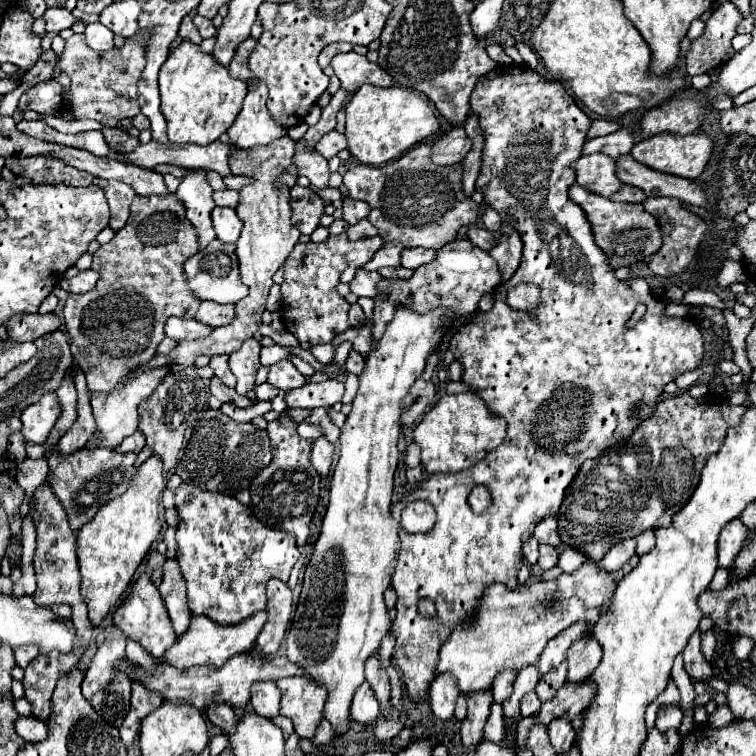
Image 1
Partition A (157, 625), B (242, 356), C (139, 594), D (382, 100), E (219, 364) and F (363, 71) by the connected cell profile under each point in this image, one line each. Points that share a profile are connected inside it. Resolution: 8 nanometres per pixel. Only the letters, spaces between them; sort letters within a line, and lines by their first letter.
A C
B
D
E
F

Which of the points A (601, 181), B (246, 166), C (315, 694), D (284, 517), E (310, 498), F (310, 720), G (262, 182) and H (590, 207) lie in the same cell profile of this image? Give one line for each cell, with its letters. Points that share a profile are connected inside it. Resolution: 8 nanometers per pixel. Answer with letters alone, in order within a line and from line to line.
A
B G
C F
D E
H

